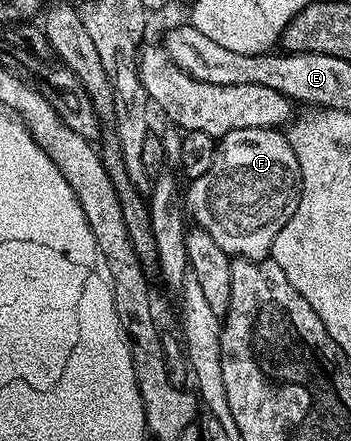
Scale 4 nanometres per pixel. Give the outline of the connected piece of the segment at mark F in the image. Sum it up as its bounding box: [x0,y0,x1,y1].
[186,129,298,259]

